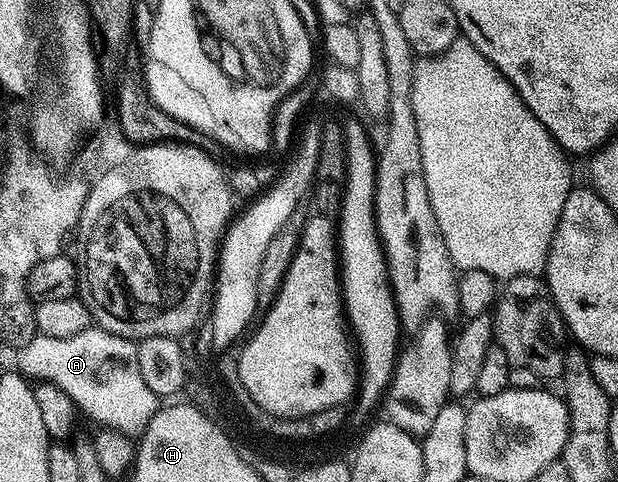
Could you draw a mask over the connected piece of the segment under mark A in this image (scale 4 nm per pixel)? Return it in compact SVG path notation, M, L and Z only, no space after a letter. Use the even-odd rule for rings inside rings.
M90 325L85 331L73 337L56 338L36 334L33 340L16 352L16 370L22 375L35 381L44 381L59 385L67 397L71 397L74 406L82 416L94 419L95 424L102 428L119 430L130 437L144 431L151 417L159 409L159 397L151 393L147 381L139 373L139 357L137 356L137 343L132 339L124 339L102 327Z

